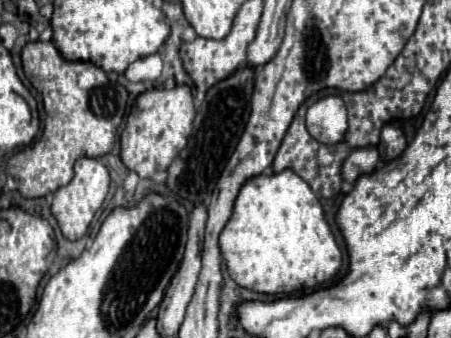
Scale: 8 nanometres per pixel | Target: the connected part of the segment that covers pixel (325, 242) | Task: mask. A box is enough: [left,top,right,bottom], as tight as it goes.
[220,169,342,295]

